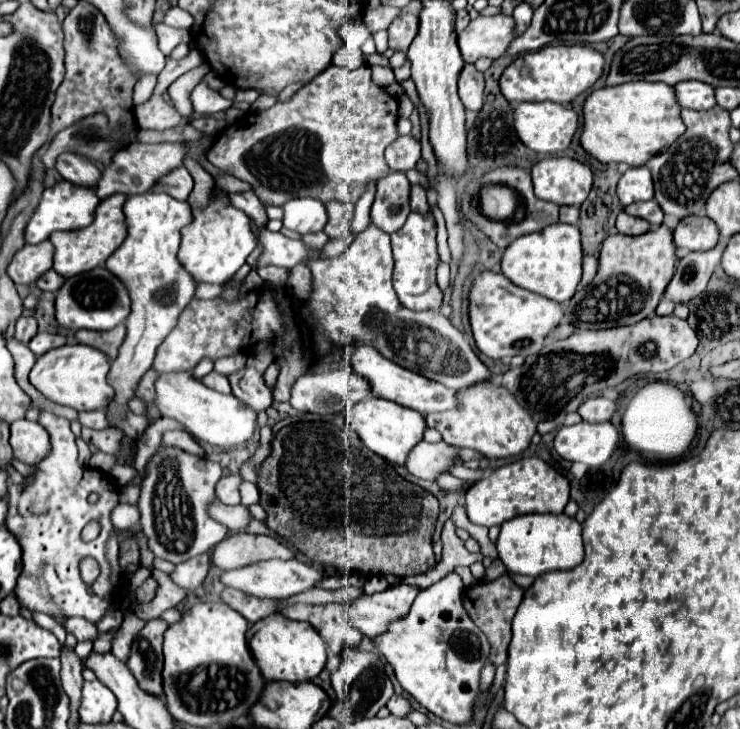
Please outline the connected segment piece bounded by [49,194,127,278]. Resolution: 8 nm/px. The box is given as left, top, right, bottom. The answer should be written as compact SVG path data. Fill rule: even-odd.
M113 194L111 198L105 198L95 214L93 224L89 224L87 228L81 230L73 230L73 232L53 232L49 236L49 240L55 246L55 264L53 268L63 276L77 276L83 272L89 272L93 268L97 268L99 264L103 264L125 240L127 236L127 228L125 228L125 216L123 216L123 202L125 202L125 194Z

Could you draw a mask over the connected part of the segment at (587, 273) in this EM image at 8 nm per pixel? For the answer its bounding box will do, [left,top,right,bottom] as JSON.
[581,256,597,286]

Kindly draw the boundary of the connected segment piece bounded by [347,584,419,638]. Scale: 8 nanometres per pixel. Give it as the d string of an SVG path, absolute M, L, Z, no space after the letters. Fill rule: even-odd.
M397 584L385 592L361 596L349 604L349 624L371 638L377 638L385 634L389 622L395 622L397 618L405 618L405 614L409 614L409 606L417 594L419 590L415 586Z

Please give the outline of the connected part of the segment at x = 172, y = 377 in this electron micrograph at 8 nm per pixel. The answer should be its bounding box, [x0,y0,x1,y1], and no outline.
[155,372,257,450]

